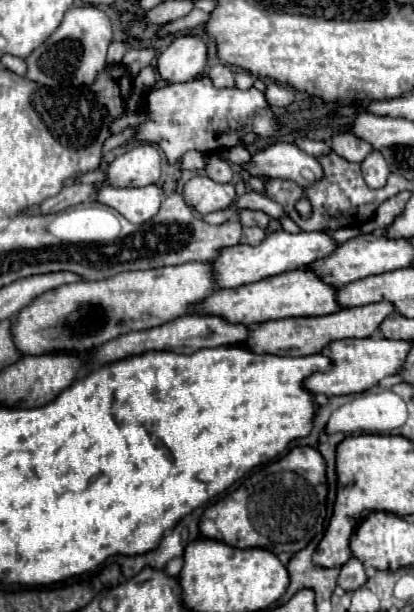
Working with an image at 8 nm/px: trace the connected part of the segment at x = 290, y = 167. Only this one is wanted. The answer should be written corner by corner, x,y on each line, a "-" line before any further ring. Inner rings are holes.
287,142
269,144
257,150
247,164
241,164
241,168
253,176
287,178
301,188
309,188
323,176
323,170
315,156
309,156
295,144

